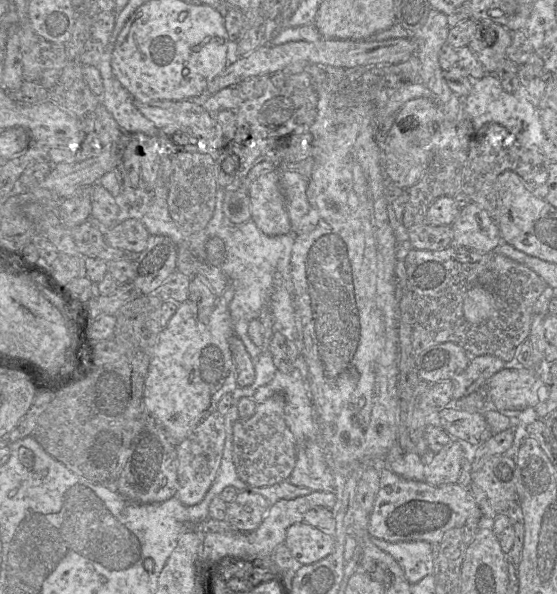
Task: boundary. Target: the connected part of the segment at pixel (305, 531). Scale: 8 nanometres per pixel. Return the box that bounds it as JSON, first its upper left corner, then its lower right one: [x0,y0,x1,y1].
[284,521,335,565]

